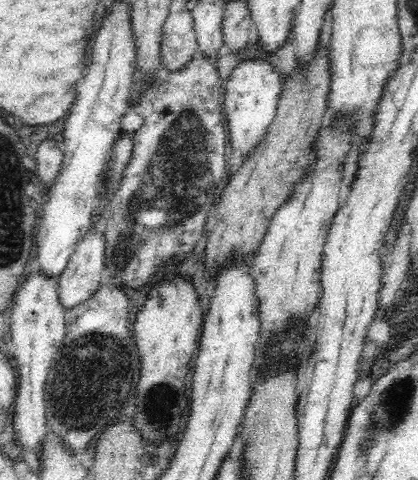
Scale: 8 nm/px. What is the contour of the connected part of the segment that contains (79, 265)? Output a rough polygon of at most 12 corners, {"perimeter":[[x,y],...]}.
{"perimeter":[[90,228],[57,278],[65,312],[98,292],[102,228]]}

